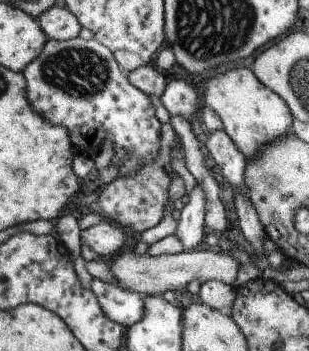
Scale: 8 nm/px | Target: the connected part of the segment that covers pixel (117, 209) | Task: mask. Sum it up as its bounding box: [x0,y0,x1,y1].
[94,123,179,233]

